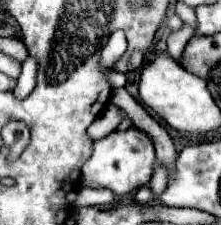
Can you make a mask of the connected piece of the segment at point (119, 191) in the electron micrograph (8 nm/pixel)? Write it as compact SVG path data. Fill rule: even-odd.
M136 127L126 131L112 131L110 135L92 143L92 155L82 165L82 187L108 187L116 195L126 195L142 185L148 185L154 173L154 145L150 137Z

